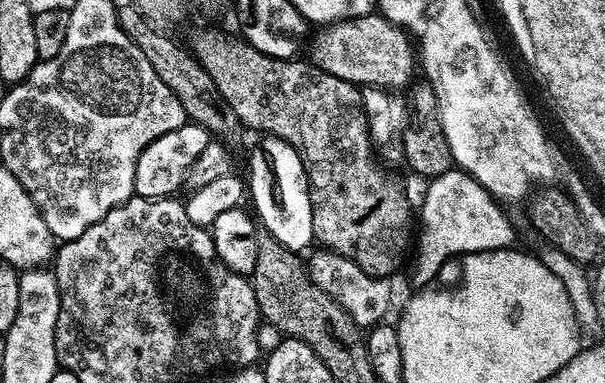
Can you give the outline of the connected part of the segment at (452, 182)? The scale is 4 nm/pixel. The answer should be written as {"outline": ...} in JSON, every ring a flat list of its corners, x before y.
{"outline":[[451,167,448,172,431,178,427,185,410,273,410,283,416,291,433,284,446,261,454,256,457,258,468,253,482,253,484,250,507,249,515,244,514,229,501,209,503,206,473,176]]}

